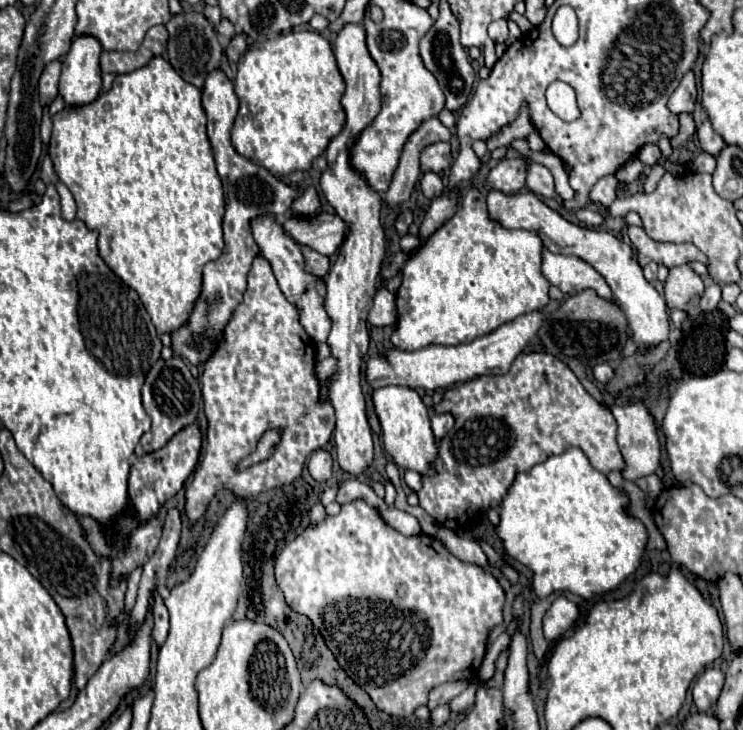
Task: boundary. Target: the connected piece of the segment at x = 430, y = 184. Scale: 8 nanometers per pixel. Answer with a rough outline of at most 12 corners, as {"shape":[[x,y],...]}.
{"shape":[[425,174],[421,190],[429,200],[443,194],[441,176]]}

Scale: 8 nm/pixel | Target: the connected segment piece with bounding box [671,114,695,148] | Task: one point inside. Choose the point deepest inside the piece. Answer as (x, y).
(686, 125)

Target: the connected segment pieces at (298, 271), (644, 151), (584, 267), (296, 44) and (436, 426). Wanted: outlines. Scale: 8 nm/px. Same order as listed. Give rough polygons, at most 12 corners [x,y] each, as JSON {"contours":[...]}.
{"contours":[[[275,216],[253,220],[253,238],[271,262],[299,322],[325,342],[325,282],[303,270],[301,248]],[[648,143],[639,150],[645,166],[659,162],[661,152]],[[545,250],[543,274],[567,290],[593,288],[619,306],[605,278],[577,256]],[[293,31],[237,64],[231,144],[309,170],[347,120],[329,40]],[[435,414],[431,430],[435,440],[441,440],[453,428],[451,414]]]}

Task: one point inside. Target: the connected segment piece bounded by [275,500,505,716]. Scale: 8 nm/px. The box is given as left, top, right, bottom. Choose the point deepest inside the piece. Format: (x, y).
(401, 615)

